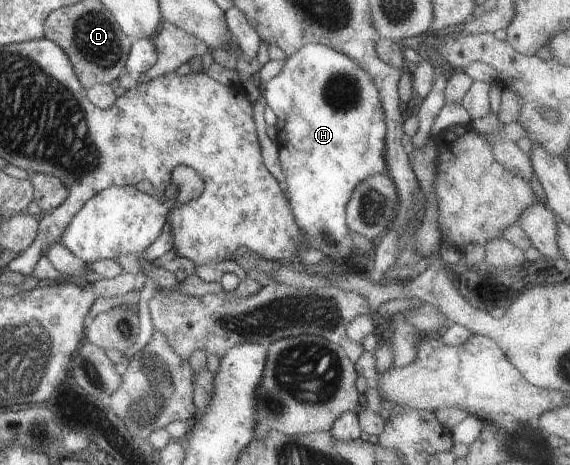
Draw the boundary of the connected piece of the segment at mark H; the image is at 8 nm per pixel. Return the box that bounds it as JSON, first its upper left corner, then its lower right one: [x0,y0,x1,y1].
[262,44,388,261]

